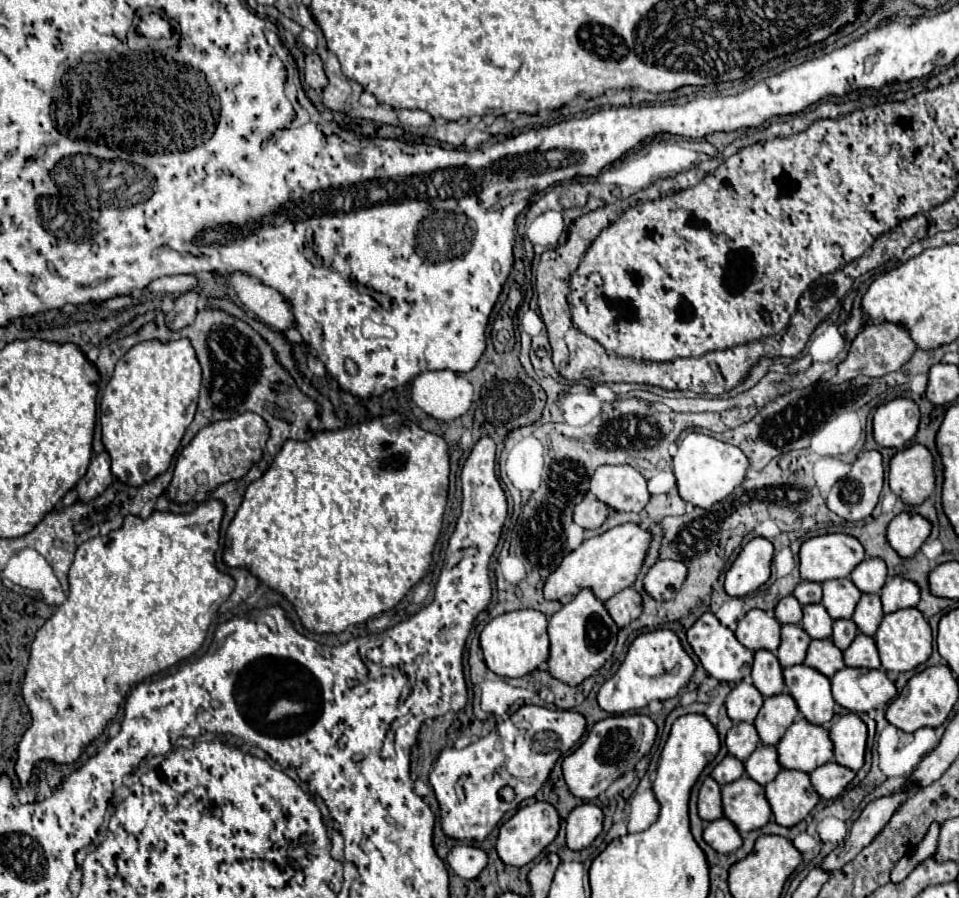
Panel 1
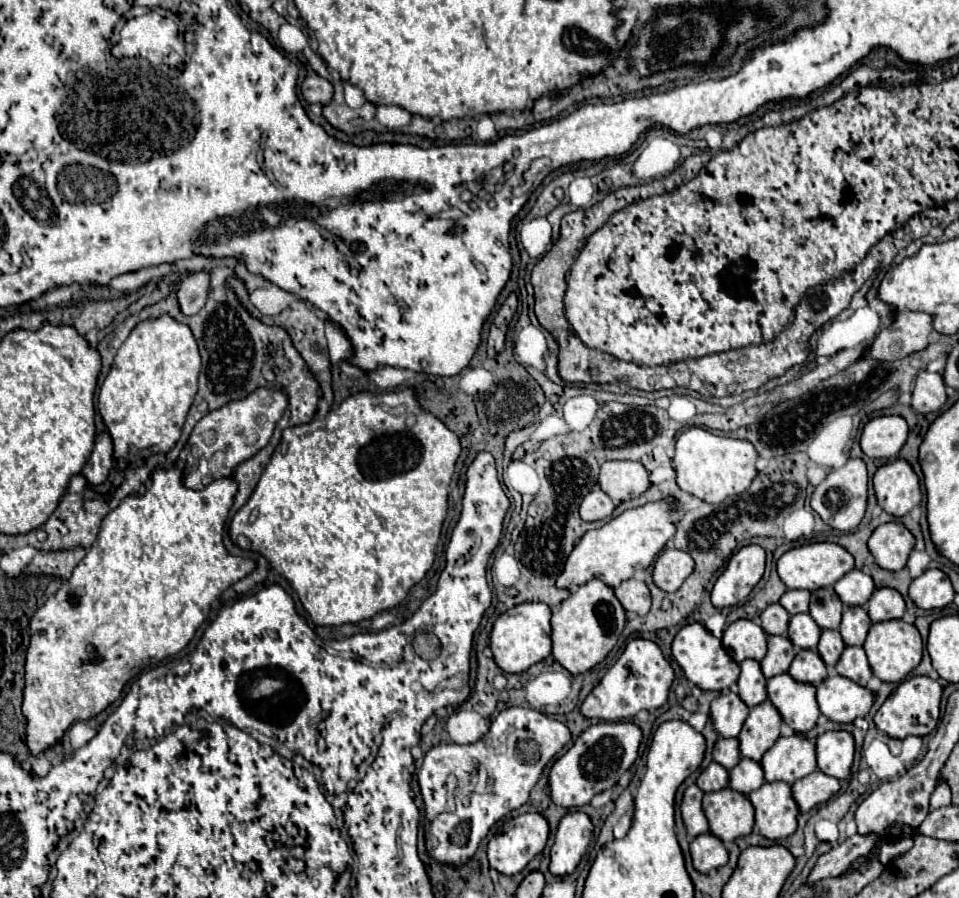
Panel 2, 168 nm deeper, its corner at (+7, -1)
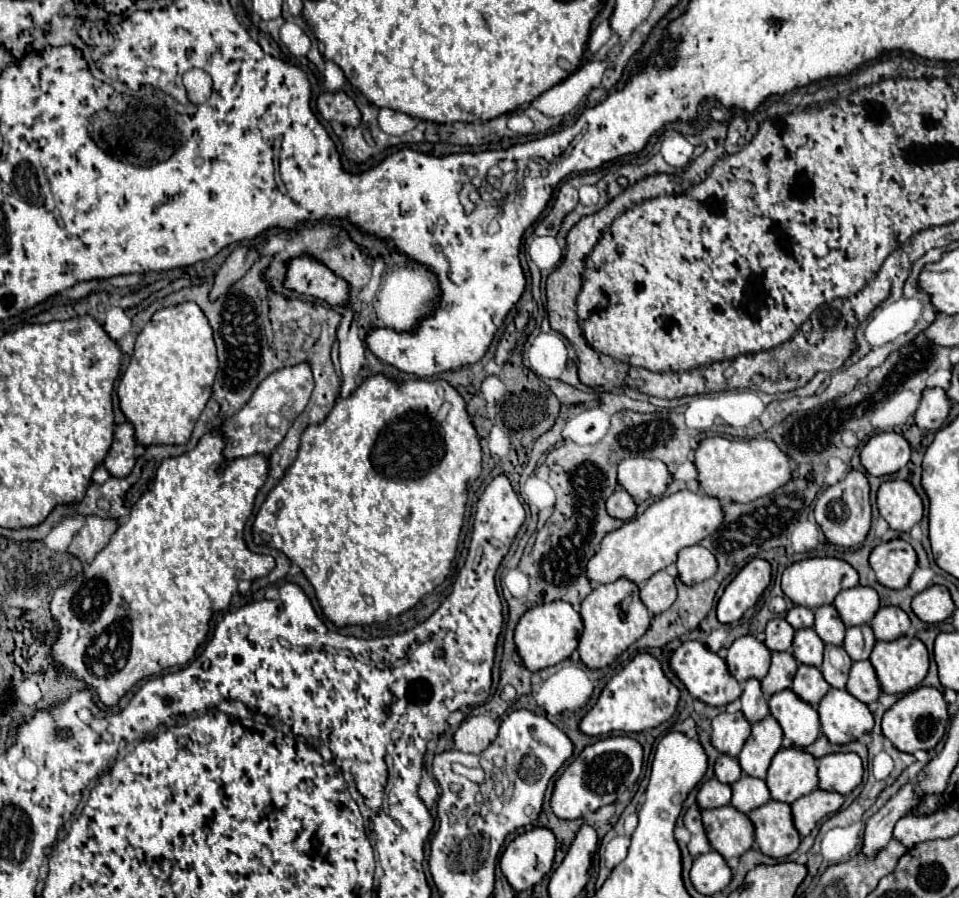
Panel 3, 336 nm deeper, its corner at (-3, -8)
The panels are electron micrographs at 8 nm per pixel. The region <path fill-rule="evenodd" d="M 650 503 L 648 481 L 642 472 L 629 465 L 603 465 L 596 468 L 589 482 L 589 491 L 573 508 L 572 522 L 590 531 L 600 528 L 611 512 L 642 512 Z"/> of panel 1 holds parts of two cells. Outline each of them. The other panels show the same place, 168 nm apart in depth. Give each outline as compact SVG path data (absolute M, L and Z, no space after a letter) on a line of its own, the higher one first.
M603 465L596 468L589 482L589 493L603 502L611 512L642 512L650 503L648 481L642 472L629 465Z
M587 491L581 502L578 502L573 508L572 522L586 532L600 528L610 513L610 509L603 502L598 502L593 494Z

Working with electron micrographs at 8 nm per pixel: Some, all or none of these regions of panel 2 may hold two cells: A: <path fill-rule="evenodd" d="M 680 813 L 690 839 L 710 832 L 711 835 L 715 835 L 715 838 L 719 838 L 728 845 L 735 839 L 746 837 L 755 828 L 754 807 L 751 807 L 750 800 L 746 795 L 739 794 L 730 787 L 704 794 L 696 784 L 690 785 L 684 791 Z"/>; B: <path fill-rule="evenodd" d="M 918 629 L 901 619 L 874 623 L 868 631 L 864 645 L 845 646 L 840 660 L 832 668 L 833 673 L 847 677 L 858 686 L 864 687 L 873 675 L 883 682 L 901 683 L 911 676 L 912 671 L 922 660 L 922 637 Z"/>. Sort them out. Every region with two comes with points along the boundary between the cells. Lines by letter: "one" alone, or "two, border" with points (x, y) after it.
A: two, border (705, 794), (701, 799), (701, 808), (702, 814), (708, 823), (709, 831)
B: two, border (863, 646), (863, 651), (873, 674)

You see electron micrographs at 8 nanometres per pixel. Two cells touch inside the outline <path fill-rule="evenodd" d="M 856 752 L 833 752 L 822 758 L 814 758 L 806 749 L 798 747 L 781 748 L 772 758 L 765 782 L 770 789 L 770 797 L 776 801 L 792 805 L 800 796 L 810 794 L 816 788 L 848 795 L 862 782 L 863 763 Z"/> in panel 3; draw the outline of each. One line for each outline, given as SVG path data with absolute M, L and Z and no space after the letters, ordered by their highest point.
M782 747L772 758L765 782L768 789L770 789L771 799L792 805L792 802L796 801L800 796L810 794L819 787L817 759L808 753L806 749Z
M833 752L817 758L819 788L848 795L862 782L863 763L856 752Z

